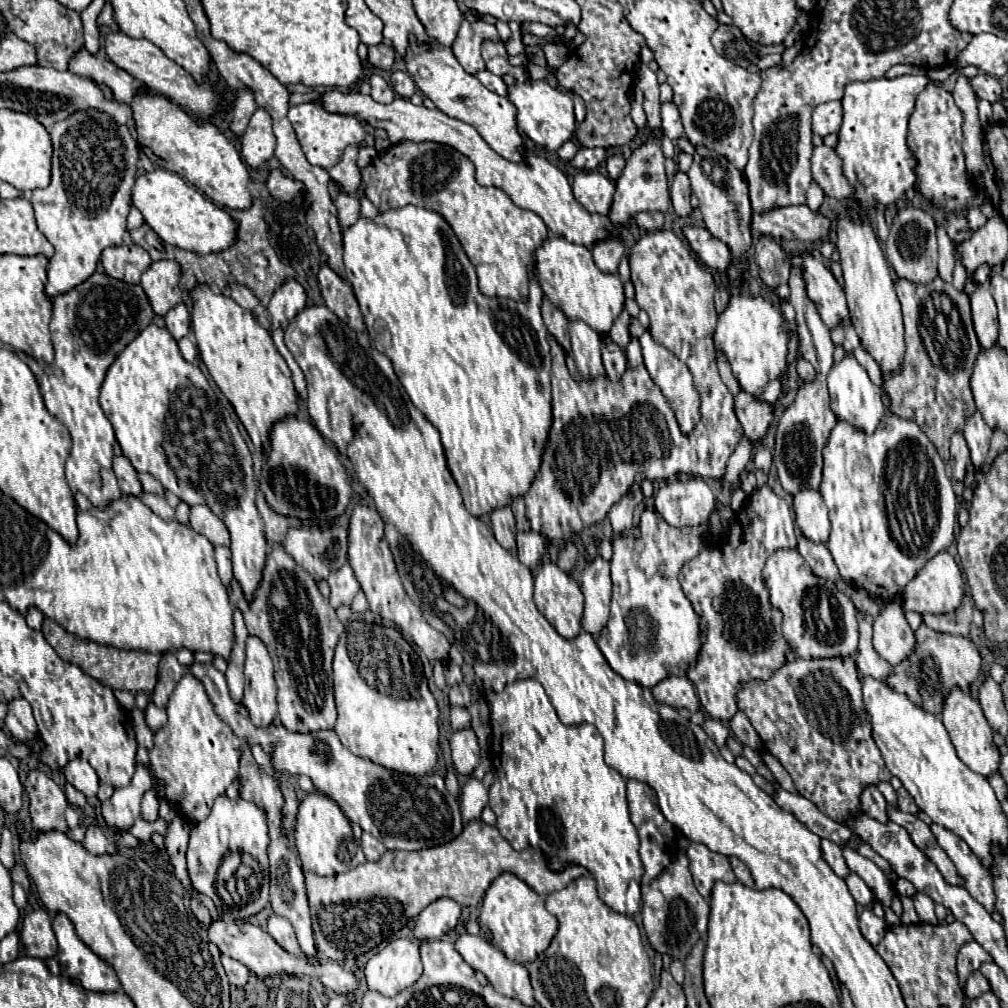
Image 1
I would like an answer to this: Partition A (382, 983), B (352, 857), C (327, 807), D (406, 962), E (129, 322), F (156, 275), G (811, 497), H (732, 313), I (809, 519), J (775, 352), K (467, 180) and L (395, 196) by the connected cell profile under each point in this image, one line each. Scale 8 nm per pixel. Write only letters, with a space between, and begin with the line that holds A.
A D
B C
E
F
G I
H J
K L

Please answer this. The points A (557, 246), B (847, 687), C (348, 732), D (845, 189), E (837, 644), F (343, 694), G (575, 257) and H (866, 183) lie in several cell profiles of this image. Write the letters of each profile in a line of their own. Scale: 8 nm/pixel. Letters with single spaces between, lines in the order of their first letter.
A G
B
C F
D
E
H

